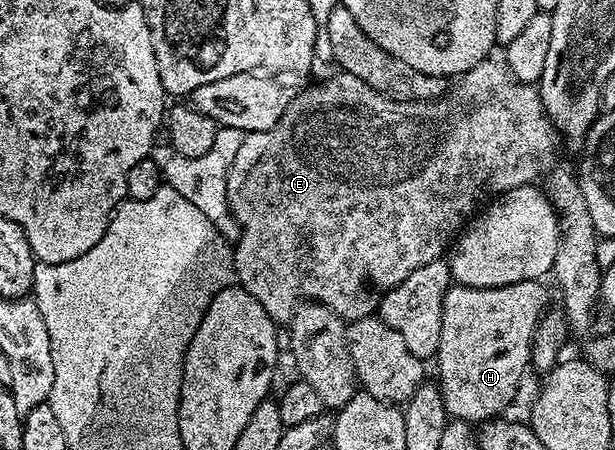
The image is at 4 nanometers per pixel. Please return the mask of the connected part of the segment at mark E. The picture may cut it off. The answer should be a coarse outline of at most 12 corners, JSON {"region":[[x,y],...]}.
{"region":[[488,56],[244,133],[238,285],[372,317],[557,134]]}

